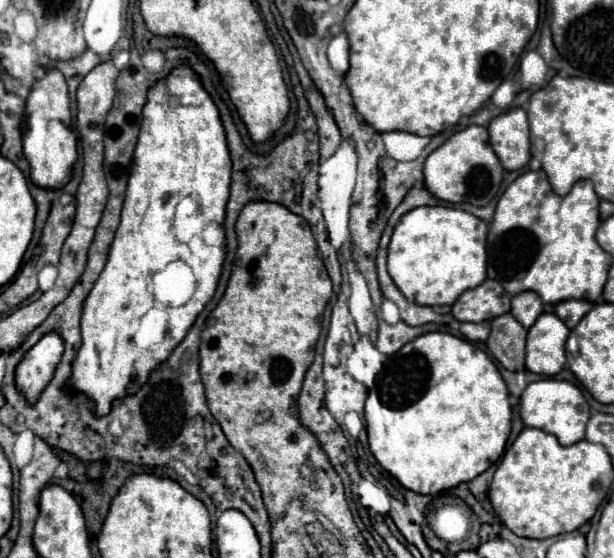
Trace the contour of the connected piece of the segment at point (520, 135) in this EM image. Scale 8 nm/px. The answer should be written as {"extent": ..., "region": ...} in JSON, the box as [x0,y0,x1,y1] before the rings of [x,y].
{"extent":[489,107,529,171],"region":[[[513,107],[489,123],[489,143],[505,169],[515,171],[529,163],[529,123],[521,107]]]}

